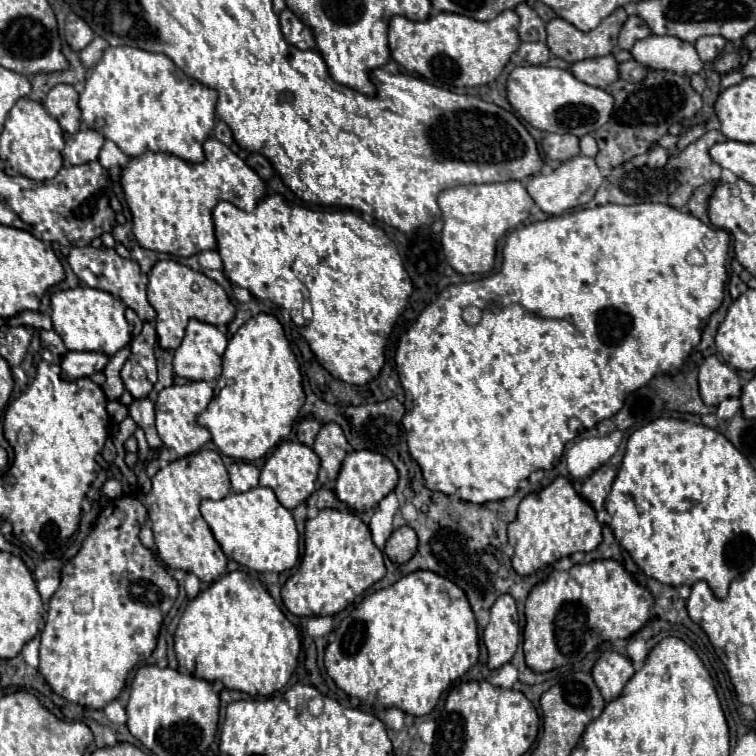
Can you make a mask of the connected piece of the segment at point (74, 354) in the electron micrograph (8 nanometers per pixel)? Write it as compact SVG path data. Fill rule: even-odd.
M70 351L64 355L60 367L62 367L62 375L72 381L80 377L90 377L102 371L108 361L110 361L110 355L100 351Z

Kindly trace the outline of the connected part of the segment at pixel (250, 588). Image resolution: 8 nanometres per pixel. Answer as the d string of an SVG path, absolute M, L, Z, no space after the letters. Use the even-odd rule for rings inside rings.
M232 571L186 605L174 635L174 649L180 669L184 667L210 683L222 681L228 689L268 697L284 689L294 673L300 655L300 637L298 629L256 577L246 571Z

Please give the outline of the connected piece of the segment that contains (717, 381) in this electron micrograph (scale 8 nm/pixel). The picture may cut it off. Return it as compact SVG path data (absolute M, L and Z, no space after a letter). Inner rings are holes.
M714 355L706 357L698 369L700 397L706 405L718 405L728 397L740 395L740 377L726 363L718 361Z

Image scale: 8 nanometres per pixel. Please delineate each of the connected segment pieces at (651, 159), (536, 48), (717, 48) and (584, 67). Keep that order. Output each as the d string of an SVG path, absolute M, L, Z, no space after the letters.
M656 145L656 147L652 147L652 149L648 151L648 165L650 165L652 169L664 167L666 161L668 161L668 151L662 149L660 145Z
M520 43L516 53L532 65L542 65L550 59L550 49L546 47L546 43Z
M706 35L694 43L702 61L714 61L722 53L724 45L726 45L726 39L722 39L720 35Z
M612 55L582 59L582 61L572 63L570 73L582 83L590 83L592 87L604 89L614 79L618 79L618 63Z

